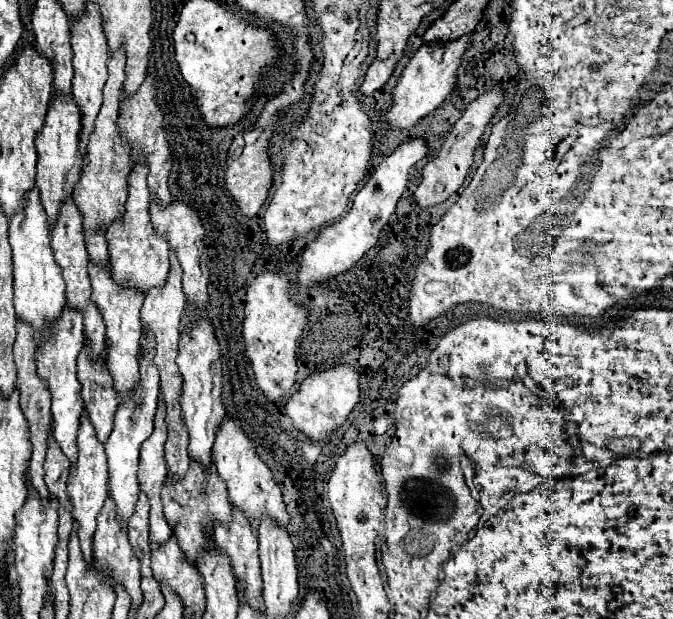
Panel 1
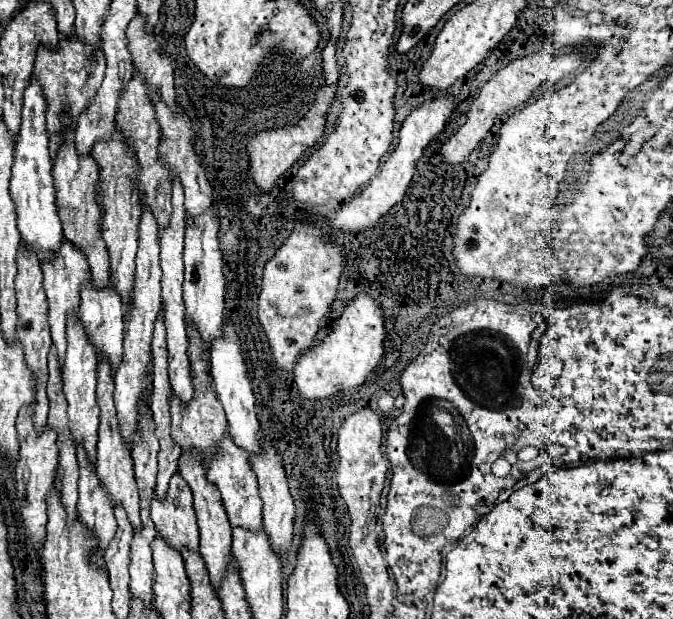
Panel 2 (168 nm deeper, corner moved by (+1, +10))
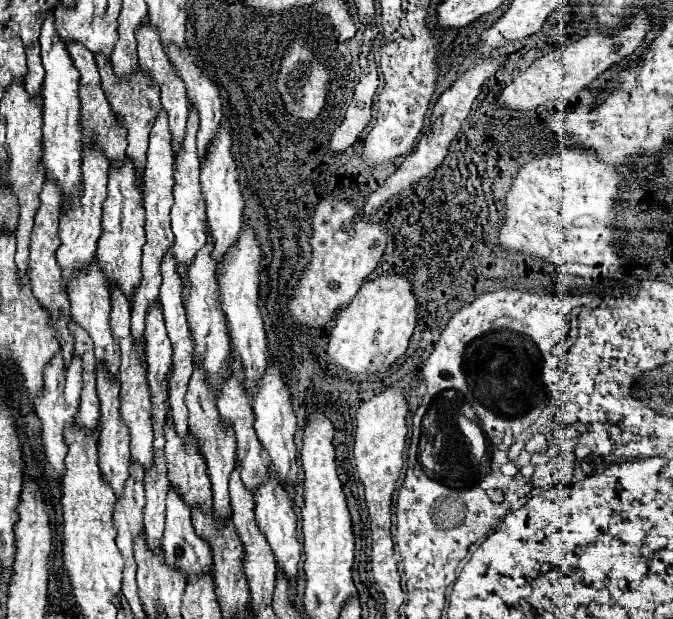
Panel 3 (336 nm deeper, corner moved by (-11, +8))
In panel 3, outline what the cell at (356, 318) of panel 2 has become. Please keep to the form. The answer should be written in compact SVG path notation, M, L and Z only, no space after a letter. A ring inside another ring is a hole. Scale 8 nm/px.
M384 274L374 280L366 280L354 300L338 312L328 344L328 356L334 360L334 364L348 372L356 372L358 376L384 372L406 352L414 326L416 296L408 276Z

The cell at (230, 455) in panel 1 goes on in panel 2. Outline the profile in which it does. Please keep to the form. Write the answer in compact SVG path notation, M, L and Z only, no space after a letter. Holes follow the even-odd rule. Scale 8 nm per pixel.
M224 322L224 336L220 340L212 342L212 352L210 352L210 376L214 382L214 392L220 404L224 406L226 418L228 418L228 432L232 442L242 448L250 458L254 454L260 454L260 440L258 440L258 418L256 418L256 408L254 408L254 394L252 394L252 384L246 374L244 358L240 354L240 342L236 338L234 328L230 322Z

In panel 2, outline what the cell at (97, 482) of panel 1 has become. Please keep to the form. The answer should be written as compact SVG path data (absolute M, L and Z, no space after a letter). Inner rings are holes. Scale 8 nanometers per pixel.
M68 318L68 348L66 348L66 362L62 370L64 380L64 394L68 400L68 428L74 440L74 446L82 446L90 464L96 462L96 442L98 442L98 402L96 402L96 352L88 342L84 328L78 318Z

